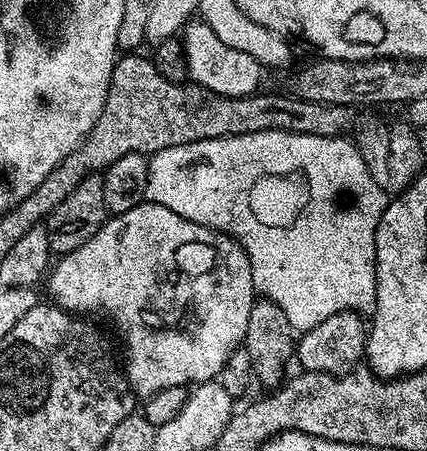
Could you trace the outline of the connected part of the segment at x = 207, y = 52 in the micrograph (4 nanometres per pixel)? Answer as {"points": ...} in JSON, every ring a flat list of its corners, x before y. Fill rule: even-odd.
{"points":[[194,17,185,24,180,36,185,50,185,60,189,70,189,79,201,87,211,89,211,93,219,93,223,97,243,97,254,94,261,83,263,68,255,57,241,52,240,49,231,49,214,31,199,17]]}

